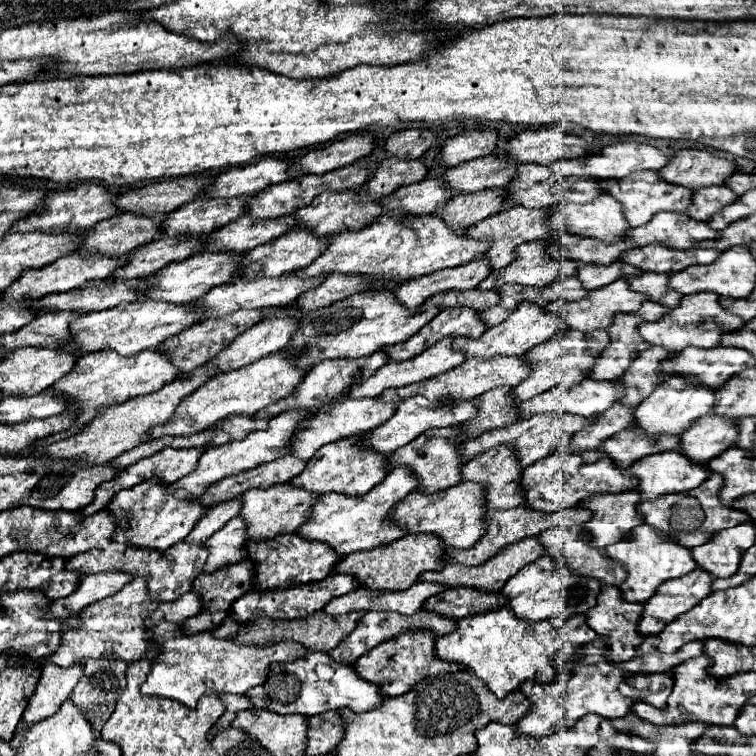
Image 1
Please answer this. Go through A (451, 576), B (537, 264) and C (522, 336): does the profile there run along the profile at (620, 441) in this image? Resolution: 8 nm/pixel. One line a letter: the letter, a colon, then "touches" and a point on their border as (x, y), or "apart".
A: apart
B: apart
C: apart

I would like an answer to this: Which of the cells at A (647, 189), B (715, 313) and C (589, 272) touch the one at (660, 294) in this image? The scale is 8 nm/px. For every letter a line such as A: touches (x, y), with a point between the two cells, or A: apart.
A: apart
B: touches (677, 305)
C: touches (632, 275)

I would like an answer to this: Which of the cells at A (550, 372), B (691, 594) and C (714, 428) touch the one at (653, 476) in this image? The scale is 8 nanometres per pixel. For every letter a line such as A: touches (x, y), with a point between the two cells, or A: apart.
A: apart
B: apart
C: touches (688, 459)

